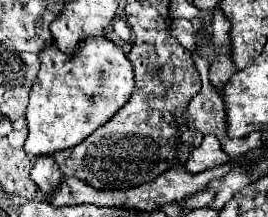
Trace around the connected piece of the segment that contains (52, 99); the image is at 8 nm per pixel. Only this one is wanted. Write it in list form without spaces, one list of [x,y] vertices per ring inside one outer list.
[[[86,37],[72,55],[66,55],[56,45],[50,45],[42,49],[38,57],[40,71],[32,85],[30,103],[26,109],[28,137],[24,149],[32,157],[52,155],[56,151],[76,147],[92,131],[110,121],[132,95],[132,63],[110,37]]]

